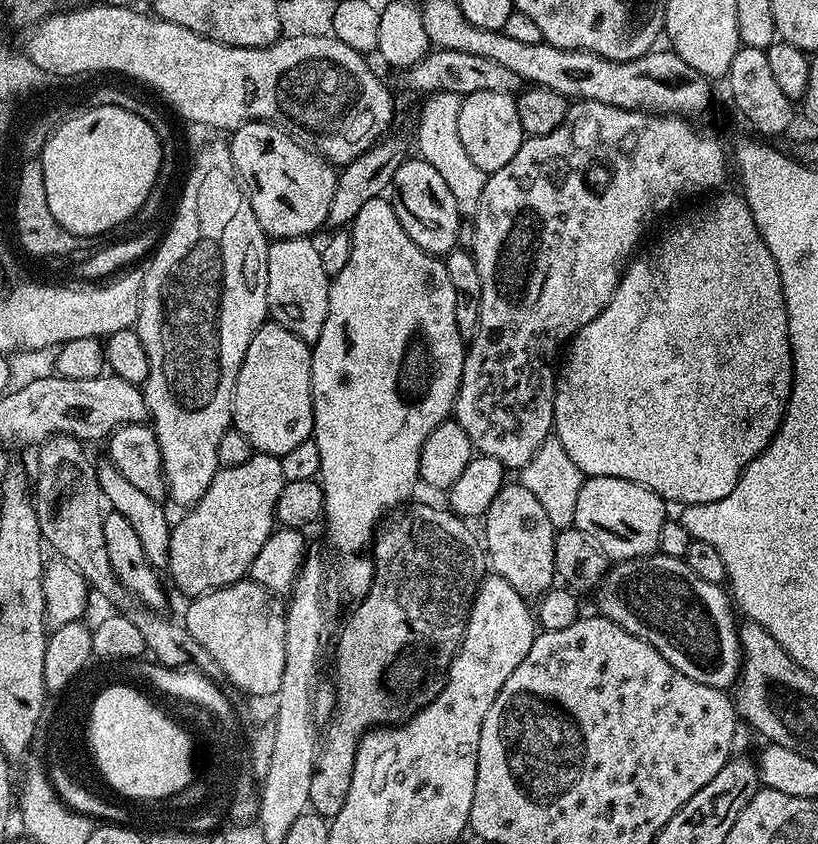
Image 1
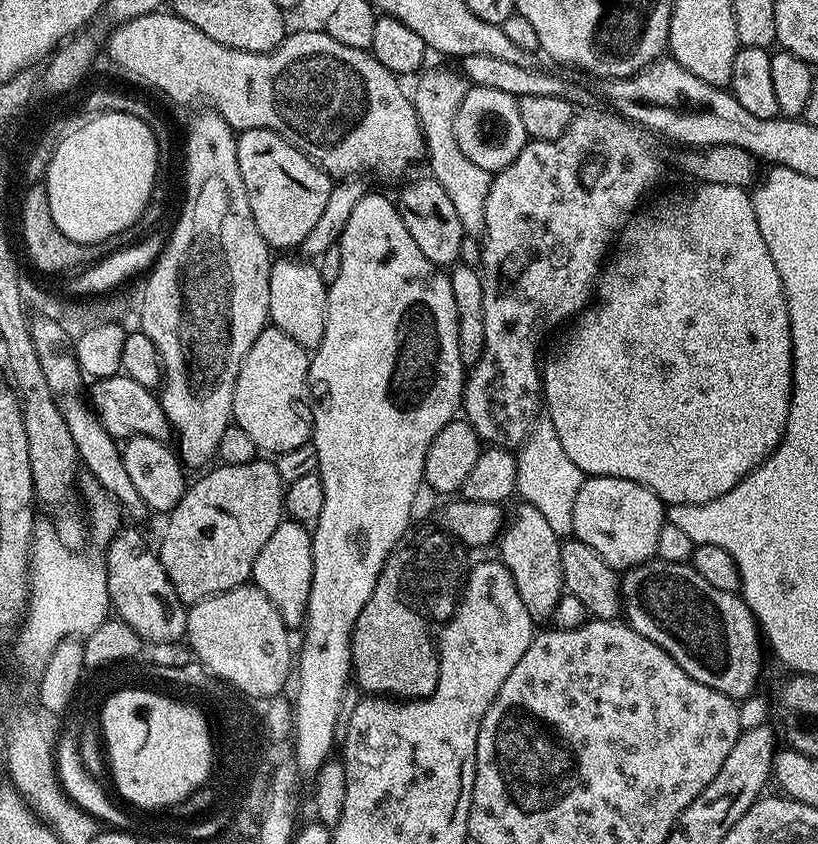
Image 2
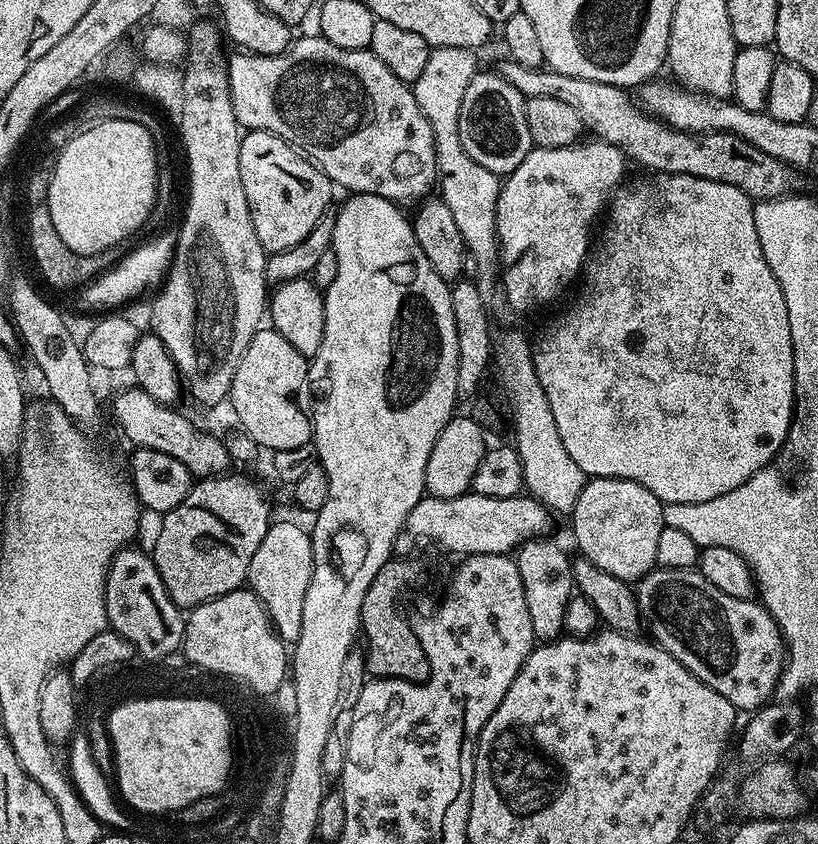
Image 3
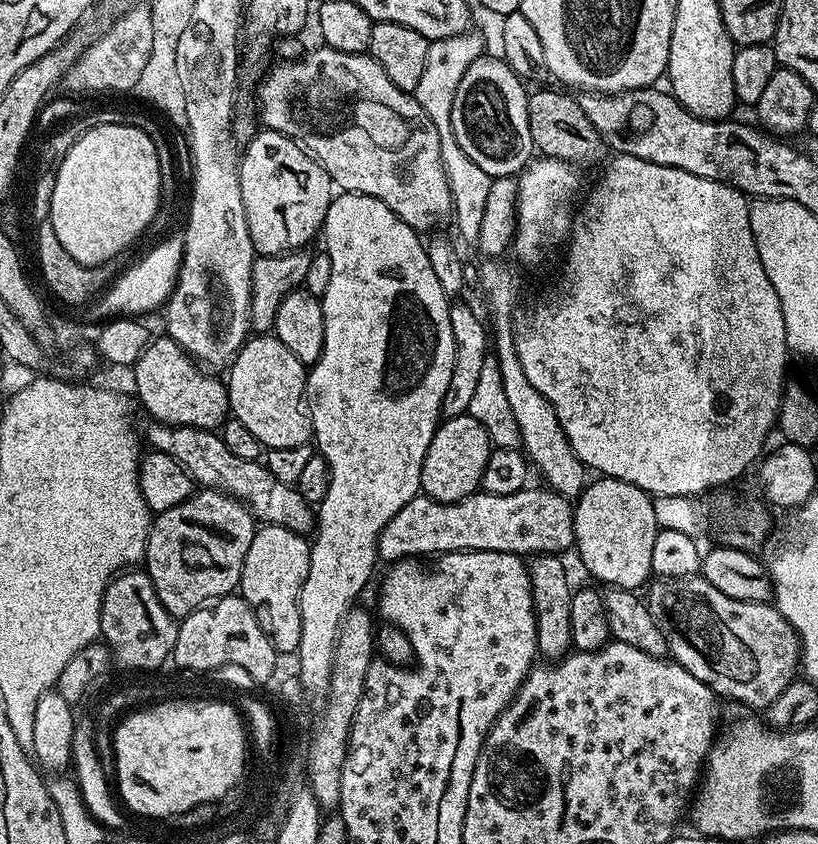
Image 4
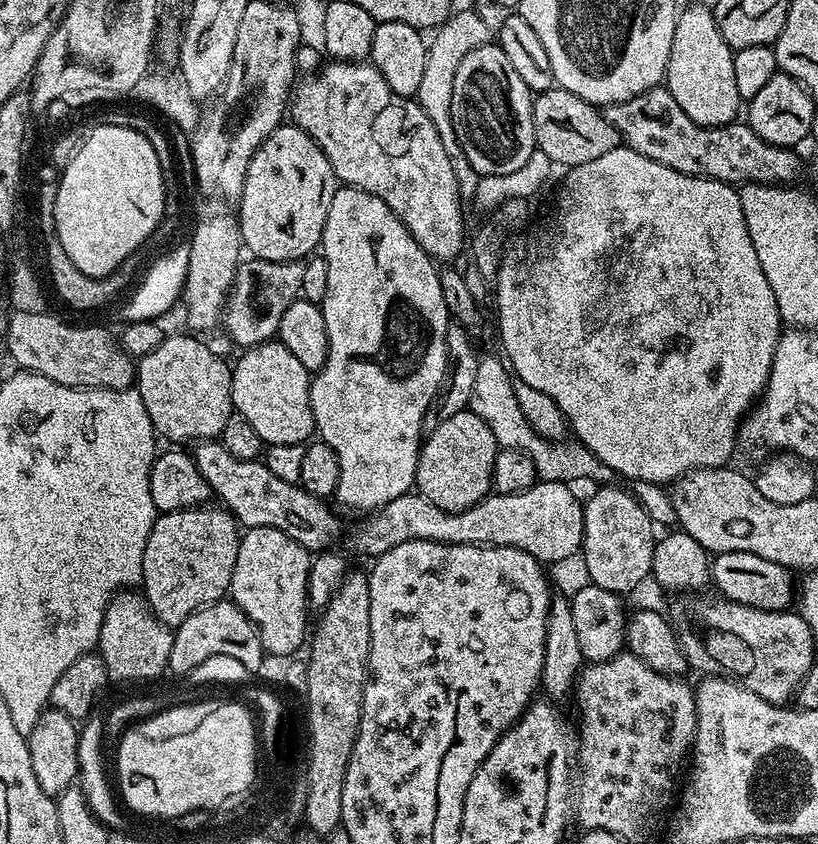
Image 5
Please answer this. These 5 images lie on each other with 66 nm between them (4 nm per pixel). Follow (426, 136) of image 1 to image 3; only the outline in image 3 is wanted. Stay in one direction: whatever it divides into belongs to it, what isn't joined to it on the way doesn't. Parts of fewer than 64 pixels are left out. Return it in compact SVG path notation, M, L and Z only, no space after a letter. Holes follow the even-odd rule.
M462 46L431 49L422 75L410 87L418 102L418 110L426 114L426 122L430 122L430 130L434 130L439 199L450 208L465 249L472 252L478 262L478 272L474 277L478 294L482 294L485 302L492 302L498 296L500 254L496 243L496 207L502 180L486 170L486 166L478 166L478 162L466 154L466 146L462 146L462 134L458 134L462 98L466 95L466 86L470 86L478 71L476 56L473 49Z

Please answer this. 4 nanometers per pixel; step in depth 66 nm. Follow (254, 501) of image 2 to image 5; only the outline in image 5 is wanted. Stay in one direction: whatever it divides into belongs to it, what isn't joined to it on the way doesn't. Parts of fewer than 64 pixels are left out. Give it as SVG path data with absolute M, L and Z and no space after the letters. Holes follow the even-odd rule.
M197 506L183 508L177 512L165 512L157 515L146 542L146 554L142 554L142 591L152 613L166 627L175 630L179 624L186 622L190 614L197 612L205 604L214 604L225 599L232 586L234 562L238 558L241 529L231 512L223 507Z

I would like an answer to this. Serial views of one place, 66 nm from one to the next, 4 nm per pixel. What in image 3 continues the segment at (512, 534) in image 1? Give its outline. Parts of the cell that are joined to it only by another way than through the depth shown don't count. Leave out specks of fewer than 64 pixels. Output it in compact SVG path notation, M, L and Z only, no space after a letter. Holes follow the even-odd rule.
M552 538L527 540L514 553L518 574L522 574L522 590L526 594L526 611L530 613L532 635L537 641L561 639L564 632L566 606L574 595L572 560Z

